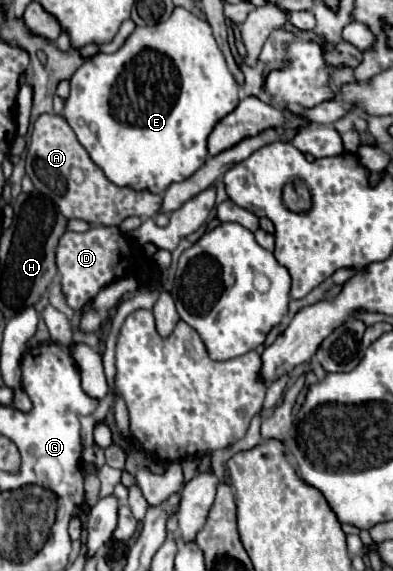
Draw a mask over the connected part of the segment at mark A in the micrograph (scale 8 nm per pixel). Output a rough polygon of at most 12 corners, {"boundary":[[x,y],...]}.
{"boundary":[[61,115],[35,121],[25,173],[67,219],[121,225],[161,195],[115,187]]}

